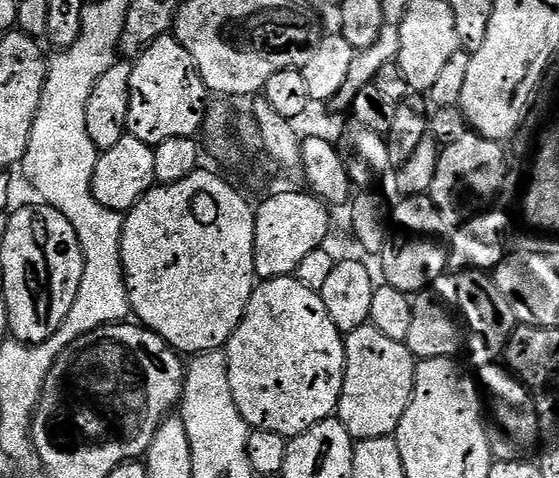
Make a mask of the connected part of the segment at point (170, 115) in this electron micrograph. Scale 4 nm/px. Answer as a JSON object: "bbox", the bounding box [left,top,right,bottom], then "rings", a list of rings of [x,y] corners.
{"bbox":[127,35,208,146],"rings":[[[175,35],[159,36],[132,64],[127,135],[153,146],[166,142],[166,138],[195,137],[204,127],[208,99],[208,87],[186,46],[182,46]]]}

